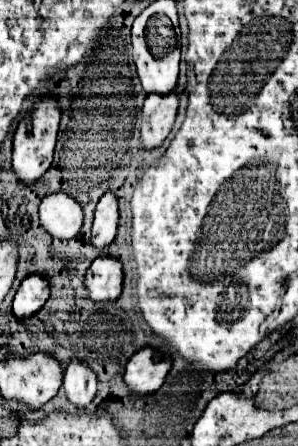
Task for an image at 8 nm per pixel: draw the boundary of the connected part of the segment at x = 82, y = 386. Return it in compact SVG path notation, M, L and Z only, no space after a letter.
M71 362L63 376L63 390L75 408L87 408L97 394L97 376L83 362Z

